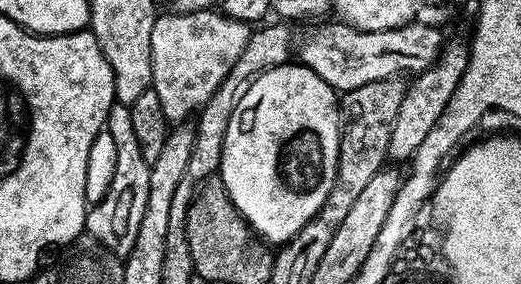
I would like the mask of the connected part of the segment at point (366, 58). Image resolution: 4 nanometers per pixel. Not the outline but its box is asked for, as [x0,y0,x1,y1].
[296,20,443,92]

